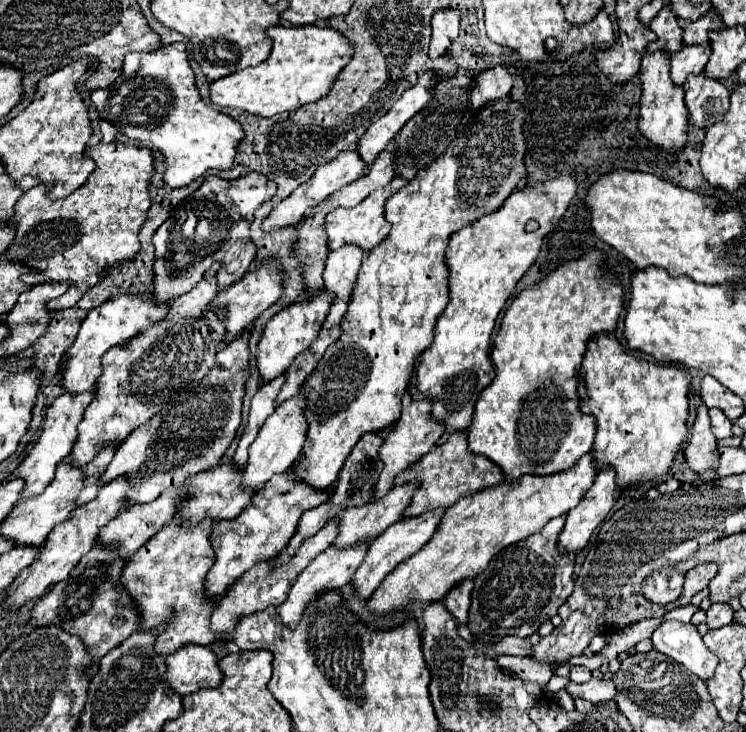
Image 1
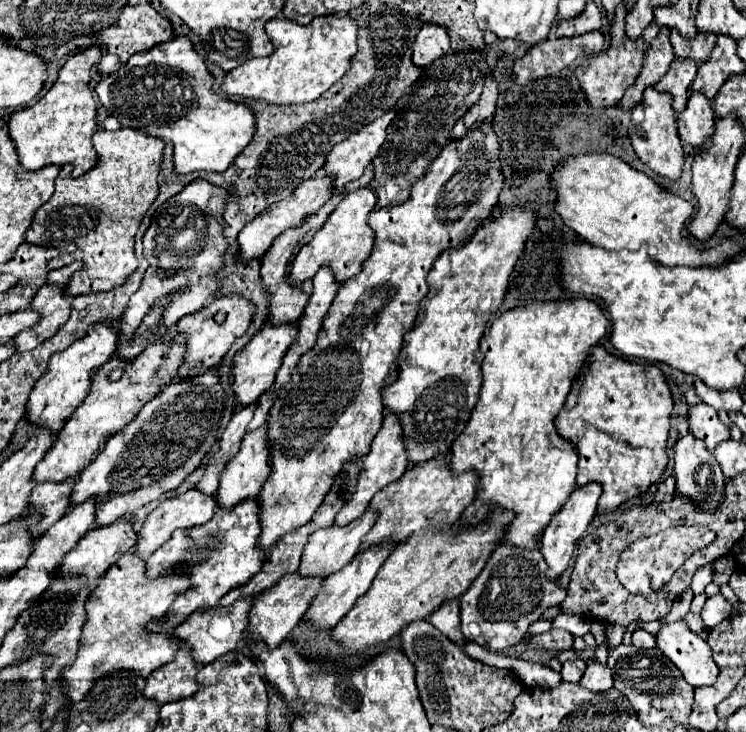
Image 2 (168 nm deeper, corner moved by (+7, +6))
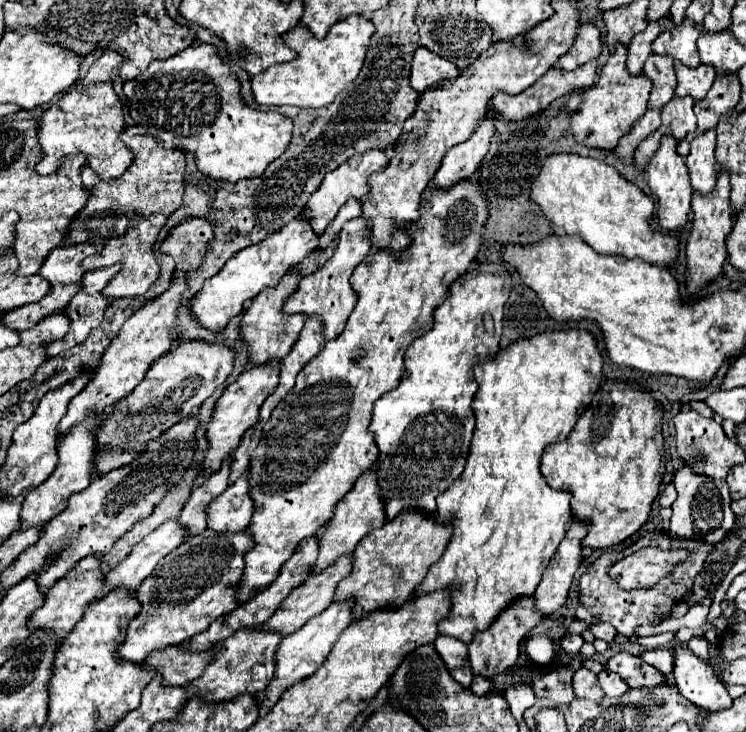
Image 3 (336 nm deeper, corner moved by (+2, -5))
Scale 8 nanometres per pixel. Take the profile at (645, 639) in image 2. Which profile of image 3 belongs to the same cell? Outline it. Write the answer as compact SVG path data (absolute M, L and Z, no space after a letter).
M657 649L657 651L645 651L641 655L641 659L649 665L653 665L657 671L661 671L663 675L673 671L673 653L667 649Z

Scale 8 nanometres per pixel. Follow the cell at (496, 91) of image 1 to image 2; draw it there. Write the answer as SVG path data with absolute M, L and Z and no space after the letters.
M490 76L484 82L484 92L480 96L480 100L468 108L468 112L460 118L456 130L454 130L454 138L462 138L466 128L470 128L474 122L478 120L488 120L494 110L496 110L496 100L498 100L498 82Z

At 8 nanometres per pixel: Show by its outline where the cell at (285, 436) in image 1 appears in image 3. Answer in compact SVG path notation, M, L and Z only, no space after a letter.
M241 475L237 483L229 485L217 499L213 499L205 507L207 527L219 533L237 533L247 529L253 513L253 503L249 499L247 489L249 483L245 483L245 475Z

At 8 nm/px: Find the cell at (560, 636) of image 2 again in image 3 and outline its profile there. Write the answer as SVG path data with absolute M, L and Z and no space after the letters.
M575 633L565 635L563 641L561 641L561 647L563 647L567 653L573 653L573 655L579 653L581 645L583 645L583 637L581 637L581 635L575 635Z

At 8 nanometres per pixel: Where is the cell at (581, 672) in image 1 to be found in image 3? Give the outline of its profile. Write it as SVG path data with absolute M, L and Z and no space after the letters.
M579 669L579 671L575 671L575 677L573 677L573 689L575 689L575 695L581 697L581 699L599 701L599 699L605 697L605 693L603 693L601 687L599 687L597 675L591 673L589 669Z

